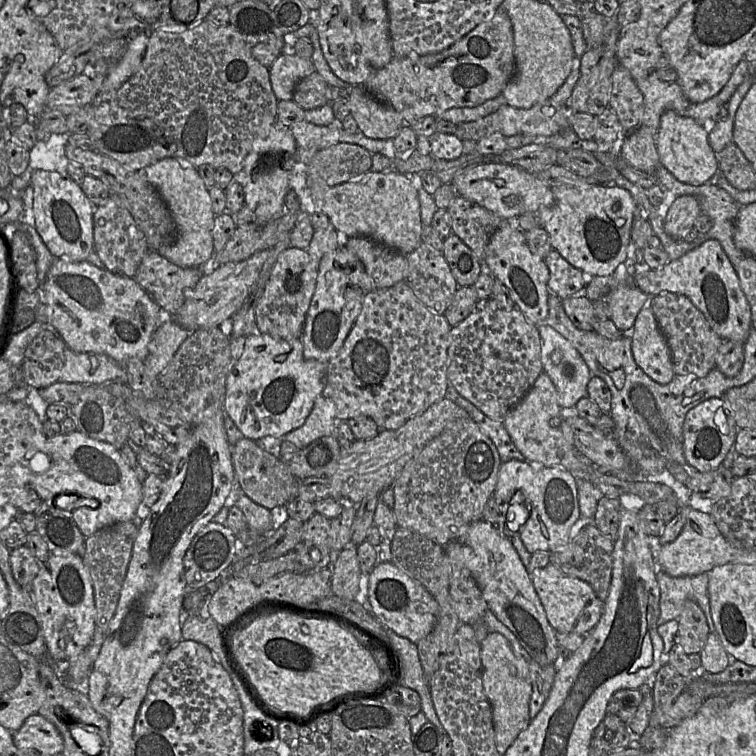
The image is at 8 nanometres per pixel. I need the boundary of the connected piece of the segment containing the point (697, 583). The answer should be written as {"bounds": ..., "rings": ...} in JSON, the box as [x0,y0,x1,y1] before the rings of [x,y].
{"bounds":[656,568,716,634],"rings":[[[658,568],[656,579],[660,588],[658,626],[670,620],[677,620],[685,600],[690,599],[695,601],[703,611],[709,632],[711,634],[716,633],[710,611],[708,573],[696,576],[671,577]]]}

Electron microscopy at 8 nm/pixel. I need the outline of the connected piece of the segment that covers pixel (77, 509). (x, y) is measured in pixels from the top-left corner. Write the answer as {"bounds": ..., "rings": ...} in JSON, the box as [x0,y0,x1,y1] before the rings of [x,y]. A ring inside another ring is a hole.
{"bounds":[29,430,142,537],"rings":[[[75,430],[69,434],[58,434],[44,437],[43,443],[37,449],[30,450],[30,457],[36,453],[46,453],[50,458],[50,467],[45,472],[30,474],[29,487],[33,488],[44,500],[56,499],[56,505],[72,507],[72,519],[85,537],[118,522],[132,521],[137,510],[142,509],[142,483],[134,470],[121,456],[120,451],[108,442],[90,438]],[[92,498],[97,501],[96,507],[77,506],[77,499]]]}

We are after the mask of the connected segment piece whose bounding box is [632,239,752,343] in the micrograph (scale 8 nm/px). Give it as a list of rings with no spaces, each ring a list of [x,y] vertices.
[[[708,239],[663,267],[632,276],[636,286],[655,296],[662,292],[682,294],[701,311],[713,331],[722,340],[745,343],[752,328],[751,309],[740,286],[735,268],[716,239]]]

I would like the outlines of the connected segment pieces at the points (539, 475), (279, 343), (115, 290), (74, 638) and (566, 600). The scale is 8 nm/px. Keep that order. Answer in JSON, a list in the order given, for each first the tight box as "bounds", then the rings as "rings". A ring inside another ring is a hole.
[{"bounds":[492,459,580,554],"rings":[[[517,459],[503,462],[492,496],[500,515],[506,514],[510,505],[520,499],[520,503],[529,508],[529,518],[519,535],[531,554],[537,551],[552,552],[565,547],[572,537],[573,527],[580,519],[576,478],[561,467],[534,467],[528,461]]]},{"bounds":[225,333,327,440],"rings":[[[253,333],[246,336],[240,357],[227,373],[225,414],[248,439],[281,440],[305,423],[315,399],[322,394],[326,371],[327,363],[304,358],[301,338],[286,341],[270,334]]]},{"bounds":[37,258,163,364],"rings":[[[54,258],[37,292],[41,296],[41,302],[48,308],[49,327],[63,339],[69,349],[75,352],[104,354],[119,364],[125,363],[130,358],[139,358],[143,361],[147,355],[151,337],[163,321],[162,309],[135,278],[97,268],[88,261],[75,262]]]},{"bounds":[32,553,96,662],"rings":[[[79,553],[50,554],[45,562],[40,563],[32,585],[32,596],[42,623],[48,657],[53,662],[77,657],[91,643],[96,629],[93,584],[82,556]]]},{"bounds":[530,563,604,634],"rings":[[[551,563],[532,571],[530,577],[546,617],[556,631],[588,634],[593,630],[601,617],[604,602],[599,600],[590,584],[562,573]]]}]

